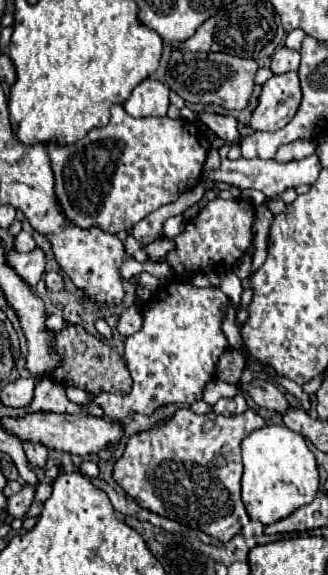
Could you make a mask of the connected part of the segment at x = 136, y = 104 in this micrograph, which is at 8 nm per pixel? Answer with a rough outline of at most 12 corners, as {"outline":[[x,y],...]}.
{"outline":[[143,80],[123,104],[125,112],[165,116],[169,88]]}

